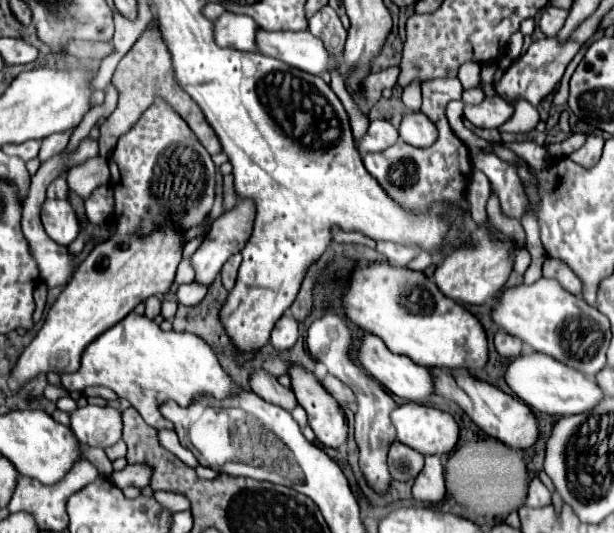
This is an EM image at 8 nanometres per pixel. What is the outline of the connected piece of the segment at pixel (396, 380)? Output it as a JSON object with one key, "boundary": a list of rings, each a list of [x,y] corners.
{"boundary":[[[366,333],[354,353],[356,353],[356,359],[362,365],[362,369],[394,395],[398,395],[406,401],[424,403],[434,393],[434,381],[430,377],[430,371],[422,365],[414,365],[414,361],[410,361],[410,357],[406,357],[406,355],[392,353],[380,337],[374,337],[374,335]]]}

